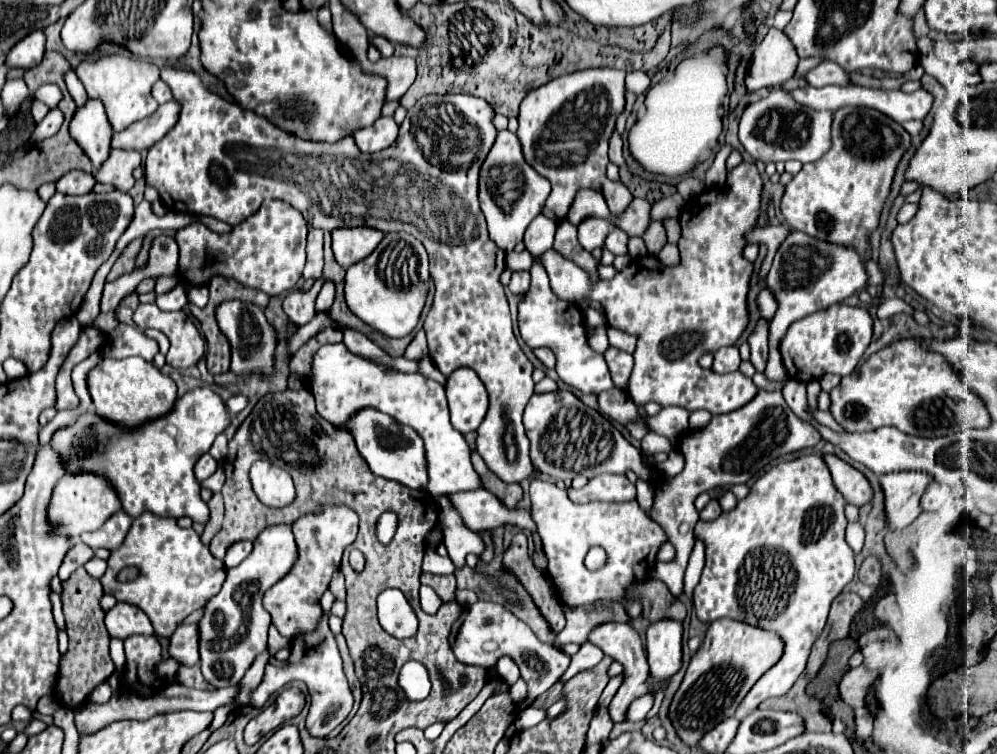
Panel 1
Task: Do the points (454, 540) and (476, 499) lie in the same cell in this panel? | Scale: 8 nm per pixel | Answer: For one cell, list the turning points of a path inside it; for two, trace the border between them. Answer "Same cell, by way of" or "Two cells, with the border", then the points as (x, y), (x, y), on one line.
Two cells, with the border (446, 495), (451, 501), (452, 507), (455, 507), (459, 516), (462, 517), (466, 527), (478, 533)

